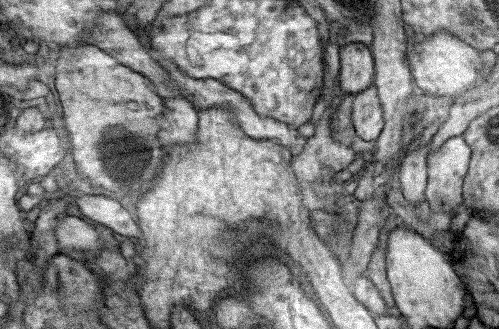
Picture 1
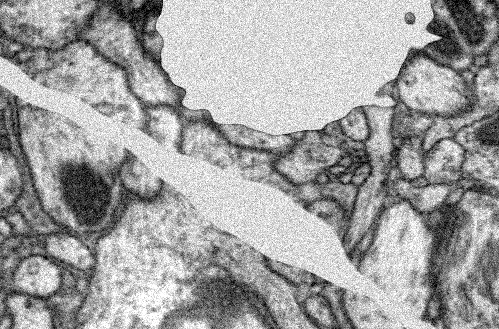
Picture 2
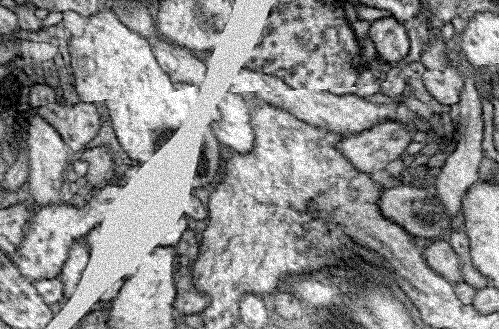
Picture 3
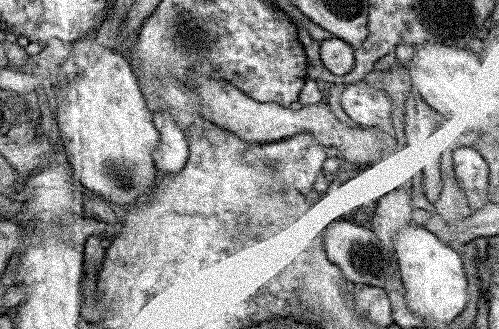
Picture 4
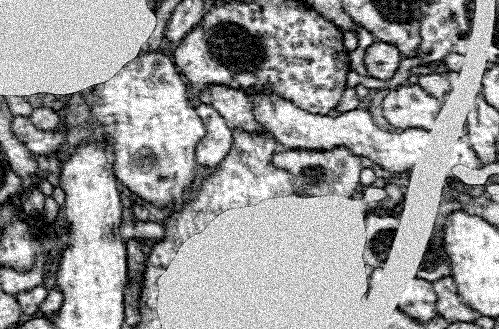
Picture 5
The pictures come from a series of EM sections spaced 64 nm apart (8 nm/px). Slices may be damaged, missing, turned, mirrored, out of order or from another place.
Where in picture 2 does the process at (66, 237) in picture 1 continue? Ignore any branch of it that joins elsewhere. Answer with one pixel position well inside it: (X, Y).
(38, 277)

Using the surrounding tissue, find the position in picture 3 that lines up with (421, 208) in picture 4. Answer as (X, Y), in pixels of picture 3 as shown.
(491, 159)

